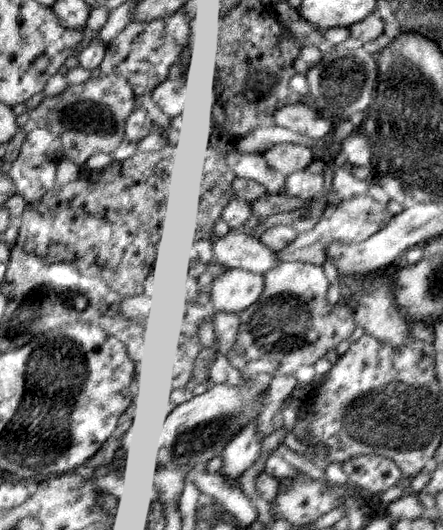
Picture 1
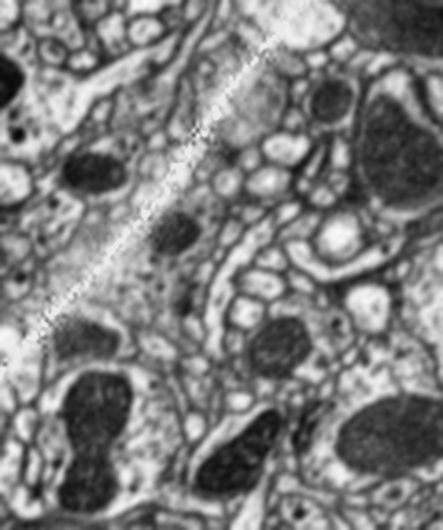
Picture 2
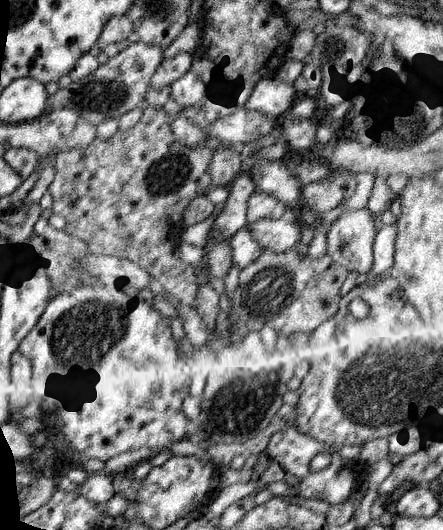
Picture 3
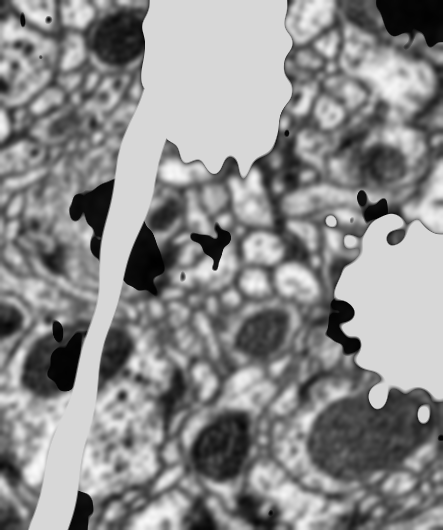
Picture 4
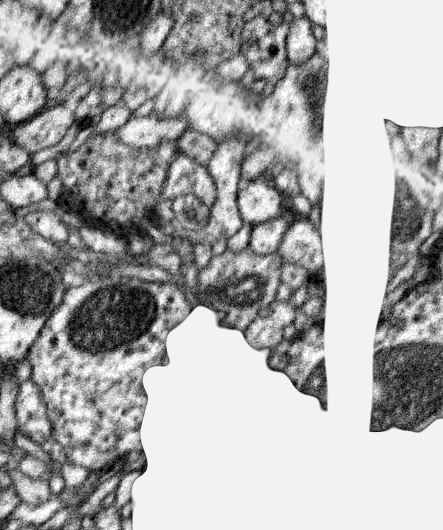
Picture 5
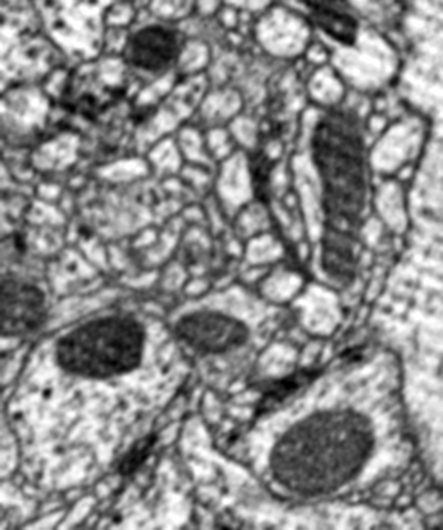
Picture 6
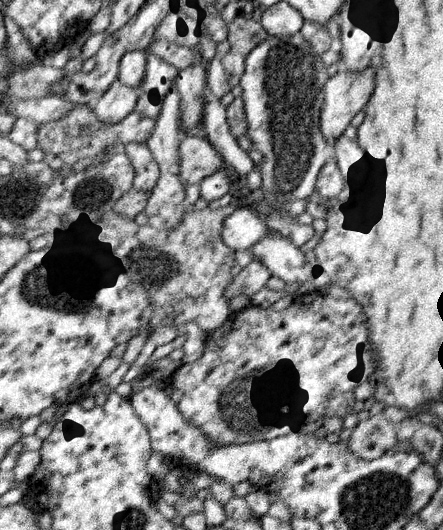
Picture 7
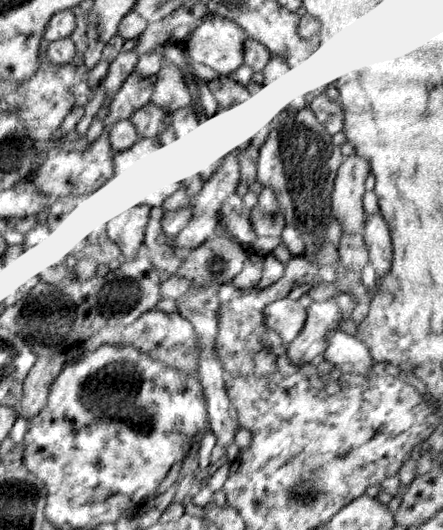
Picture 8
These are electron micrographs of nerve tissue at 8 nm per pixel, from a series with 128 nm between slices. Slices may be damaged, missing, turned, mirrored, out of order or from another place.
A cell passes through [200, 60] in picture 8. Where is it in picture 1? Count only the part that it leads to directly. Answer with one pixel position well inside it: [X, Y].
[340, 2]

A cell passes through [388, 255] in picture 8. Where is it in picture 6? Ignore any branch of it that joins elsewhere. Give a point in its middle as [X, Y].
[389, 203]

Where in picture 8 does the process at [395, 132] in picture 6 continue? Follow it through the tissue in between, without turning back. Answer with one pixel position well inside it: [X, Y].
[347, 199]

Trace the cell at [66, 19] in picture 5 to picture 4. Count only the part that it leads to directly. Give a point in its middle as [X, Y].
[73, 45]

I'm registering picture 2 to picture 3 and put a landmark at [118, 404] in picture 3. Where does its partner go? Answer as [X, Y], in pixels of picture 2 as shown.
[112, 470]

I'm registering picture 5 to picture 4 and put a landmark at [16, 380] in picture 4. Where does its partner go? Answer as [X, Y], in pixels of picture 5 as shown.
[56, 354]

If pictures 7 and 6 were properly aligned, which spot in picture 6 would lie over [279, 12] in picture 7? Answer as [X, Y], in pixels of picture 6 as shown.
[322, 72]

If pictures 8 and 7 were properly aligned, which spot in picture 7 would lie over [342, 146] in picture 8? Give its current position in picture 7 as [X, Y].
[330, 70]

